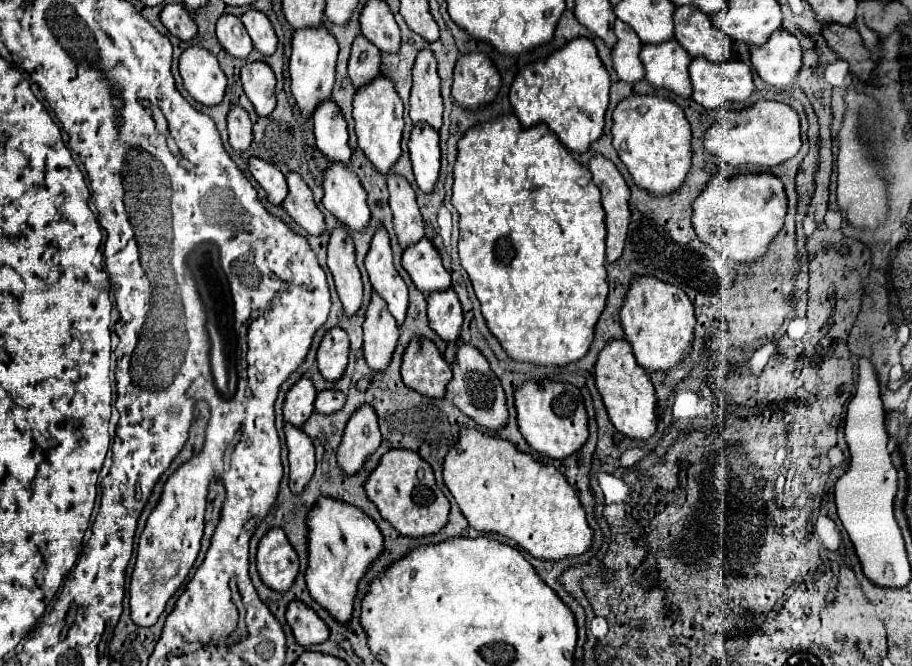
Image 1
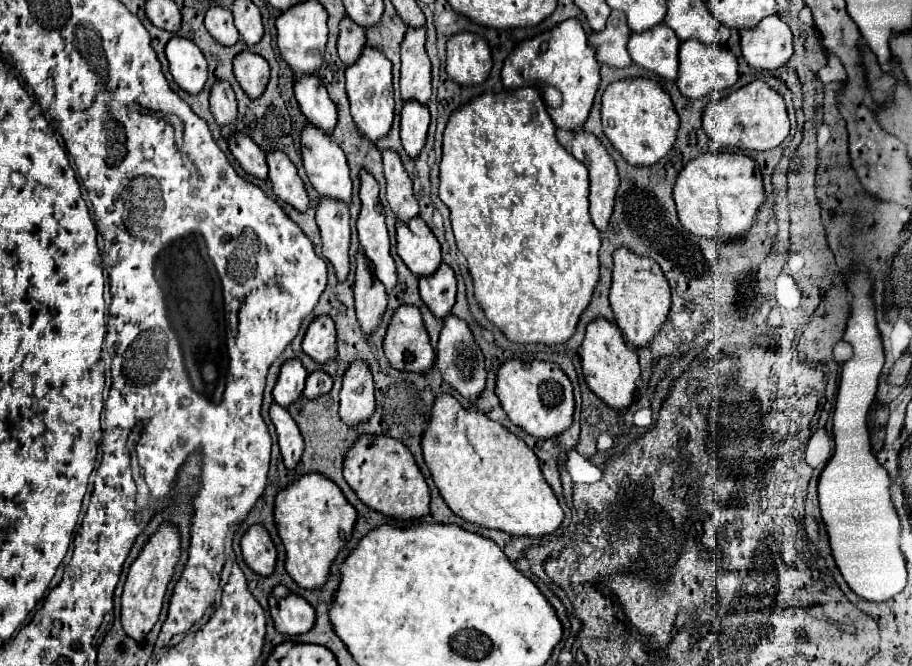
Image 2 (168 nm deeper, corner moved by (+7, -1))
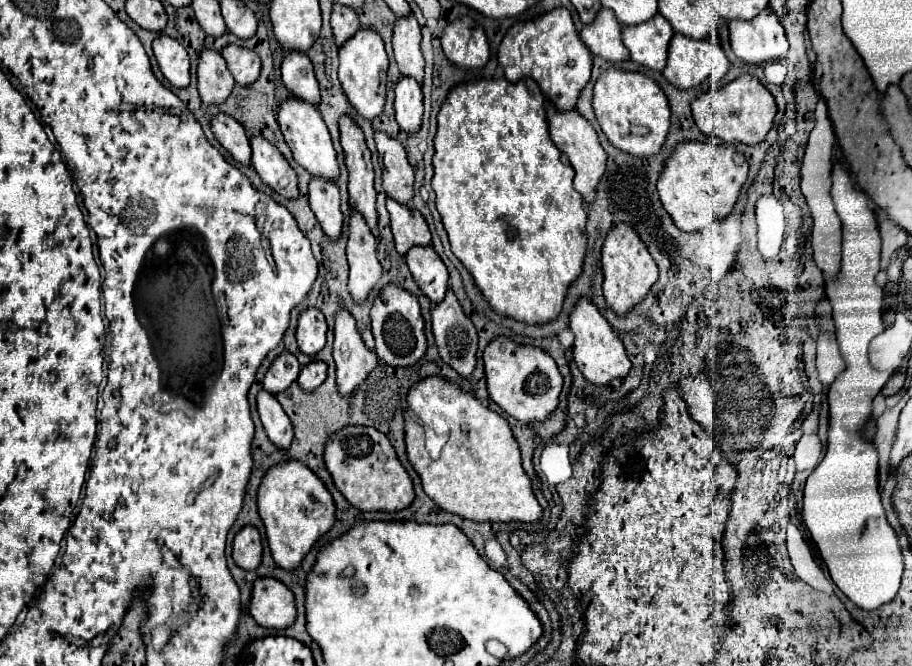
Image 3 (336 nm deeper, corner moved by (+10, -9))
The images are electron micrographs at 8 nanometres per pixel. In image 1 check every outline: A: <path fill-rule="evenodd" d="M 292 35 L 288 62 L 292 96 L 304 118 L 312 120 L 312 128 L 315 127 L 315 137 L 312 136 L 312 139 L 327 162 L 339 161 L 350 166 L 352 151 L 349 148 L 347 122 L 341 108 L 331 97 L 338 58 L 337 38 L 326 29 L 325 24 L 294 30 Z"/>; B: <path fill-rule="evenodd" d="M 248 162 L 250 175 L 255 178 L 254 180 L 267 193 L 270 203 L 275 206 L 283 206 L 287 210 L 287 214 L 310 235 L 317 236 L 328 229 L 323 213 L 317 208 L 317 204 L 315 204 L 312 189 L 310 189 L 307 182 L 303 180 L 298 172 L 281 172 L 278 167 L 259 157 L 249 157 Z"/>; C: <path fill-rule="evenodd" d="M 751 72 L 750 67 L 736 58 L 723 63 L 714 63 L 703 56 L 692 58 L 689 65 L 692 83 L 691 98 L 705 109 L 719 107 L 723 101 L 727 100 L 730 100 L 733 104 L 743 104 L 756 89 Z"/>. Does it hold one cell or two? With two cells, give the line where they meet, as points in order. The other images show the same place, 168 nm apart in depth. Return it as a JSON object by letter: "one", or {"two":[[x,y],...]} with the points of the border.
{"A":{"two":[[330,97],[324,98],[317,105],[312,111],[311,118]]},"B":{"two":[[285,173],[287,191],[282,200],[282,205]]},"C":"one"}

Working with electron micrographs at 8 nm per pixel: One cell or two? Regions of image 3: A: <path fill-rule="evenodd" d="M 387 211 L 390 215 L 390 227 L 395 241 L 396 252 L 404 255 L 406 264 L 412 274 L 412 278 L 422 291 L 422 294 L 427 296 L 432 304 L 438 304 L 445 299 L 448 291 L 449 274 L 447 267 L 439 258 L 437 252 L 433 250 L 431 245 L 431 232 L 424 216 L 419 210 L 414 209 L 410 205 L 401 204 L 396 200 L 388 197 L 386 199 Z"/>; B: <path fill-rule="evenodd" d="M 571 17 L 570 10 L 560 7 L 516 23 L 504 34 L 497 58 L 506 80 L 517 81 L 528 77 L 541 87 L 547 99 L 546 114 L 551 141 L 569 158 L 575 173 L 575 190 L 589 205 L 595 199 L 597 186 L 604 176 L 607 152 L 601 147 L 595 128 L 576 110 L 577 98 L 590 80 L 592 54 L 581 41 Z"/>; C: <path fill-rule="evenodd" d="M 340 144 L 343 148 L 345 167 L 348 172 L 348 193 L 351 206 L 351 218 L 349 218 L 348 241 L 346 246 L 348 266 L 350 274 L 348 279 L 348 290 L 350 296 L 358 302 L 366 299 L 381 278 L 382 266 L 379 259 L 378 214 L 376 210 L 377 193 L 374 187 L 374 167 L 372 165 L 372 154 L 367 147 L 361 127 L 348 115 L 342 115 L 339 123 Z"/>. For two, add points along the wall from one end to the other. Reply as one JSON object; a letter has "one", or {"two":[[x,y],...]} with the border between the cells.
{"A":{"two":[[430,245],[412,246],[404,255]]},"B":{"two":[[547,100],[558,110],[575,109]]},"C":{"two":[[351,207],[364,218],[368,227],[378,239]]}}

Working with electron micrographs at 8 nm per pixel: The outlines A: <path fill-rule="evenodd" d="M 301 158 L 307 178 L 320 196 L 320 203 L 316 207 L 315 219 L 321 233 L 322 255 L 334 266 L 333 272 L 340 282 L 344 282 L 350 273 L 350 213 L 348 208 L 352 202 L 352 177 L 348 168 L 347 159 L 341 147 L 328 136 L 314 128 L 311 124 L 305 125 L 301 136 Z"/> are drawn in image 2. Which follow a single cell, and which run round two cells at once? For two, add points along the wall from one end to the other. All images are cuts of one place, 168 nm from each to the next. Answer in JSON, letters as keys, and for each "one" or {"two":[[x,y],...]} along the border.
{"A":{"two":[[320,199],[329,197],[347,204]]}}

